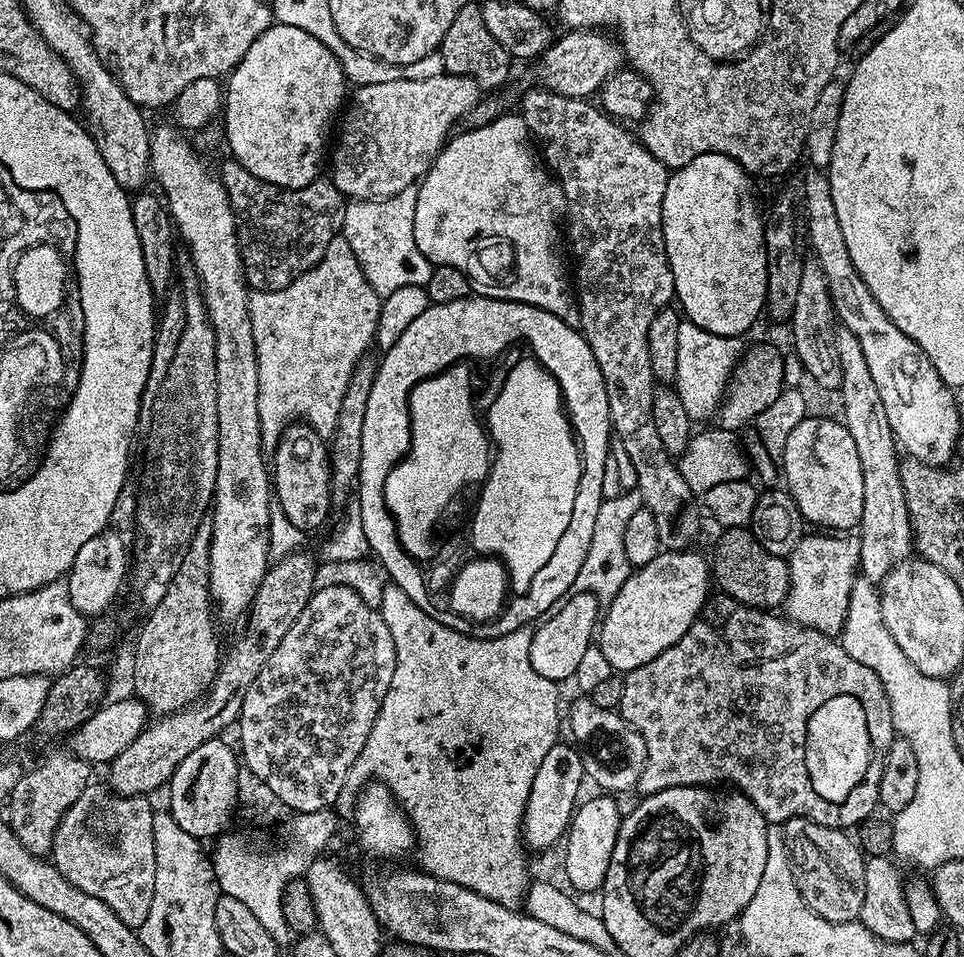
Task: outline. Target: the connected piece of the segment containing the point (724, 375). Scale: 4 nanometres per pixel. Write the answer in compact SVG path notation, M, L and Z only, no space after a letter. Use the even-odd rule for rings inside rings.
M687 318L678 326L678 370L674 390L686 406L686 414L692 417L692 402L715 402L718 404L725 391L726 383L745 351L746 344L739 336L723 336L710 333Z

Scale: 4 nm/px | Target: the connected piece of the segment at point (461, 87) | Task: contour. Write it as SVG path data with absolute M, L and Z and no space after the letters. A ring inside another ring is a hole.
M429 74L421 80L378 82L378 86L362 86L353 91L353 96L351 93L348 113L346 108L344 121L342 116L338 124L340 141L337 142L336 149L333 152L331 149L330 152L330 179L344 197L352 200L384 200L387 196L413 187L425 176L449 139L453 131L452 123L455 120L463 121L482 99L481 83L475 76L439 75Z

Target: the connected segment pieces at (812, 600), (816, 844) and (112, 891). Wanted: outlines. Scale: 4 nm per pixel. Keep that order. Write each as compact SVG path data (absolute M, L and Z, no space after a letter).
M806 534L792 552L788 572L792 583L788 585L786 601L787 619L825 634L836 634L843 629L848 614L850 596L860 568L860 541L844 534Z
M794 816L785 824L788 825L785 826L782 834L788 846L788 863L792 865L792 877L806 906L822 918L832 916L829 921L831 924L853 923L859 917L863 898L866 895L866 870L864 869L866 856L859 843L853 837L851 840L846 833L831 828L828 825L830 823L821 822L816 818Z
M93 783L64 815L52 847L56 868L78 890L106 902L126 926L139 930L154 902L154 805L149 797L120 796Z

